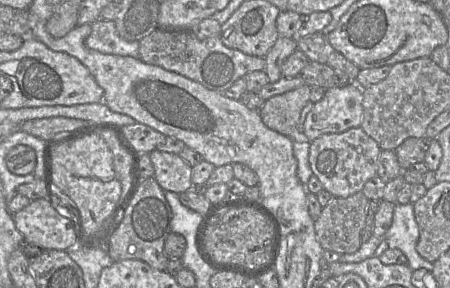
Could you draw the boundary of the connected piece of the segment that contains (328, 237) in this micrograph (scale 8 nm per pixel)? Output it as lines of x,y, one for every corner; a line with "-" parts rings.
361,191
347,198
333,197
314,221
316,238
321,247
338,254
356,252
361,246
360,234
365,225
368,204
369,200

